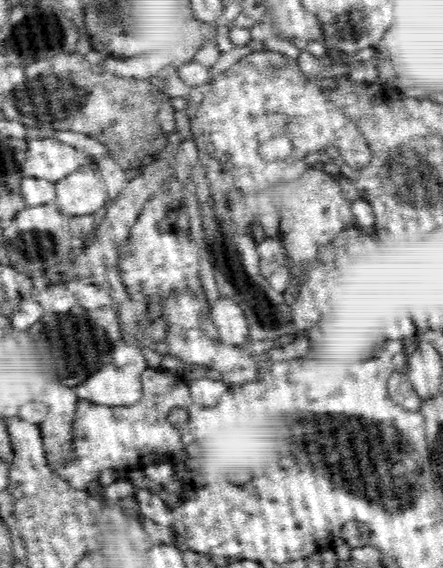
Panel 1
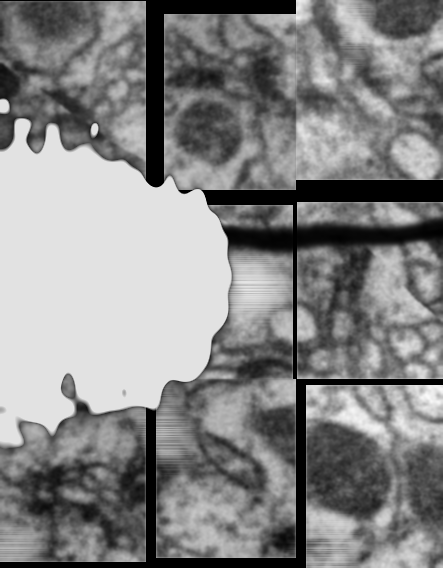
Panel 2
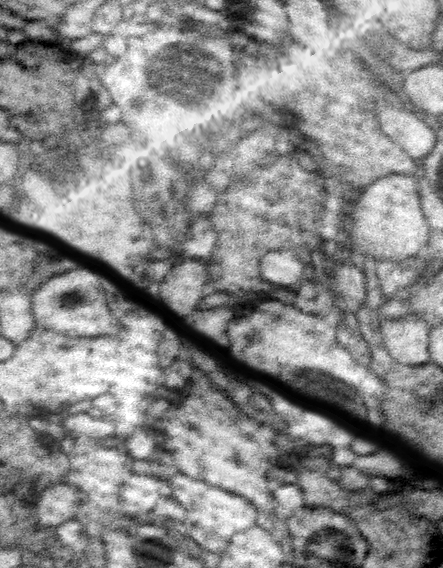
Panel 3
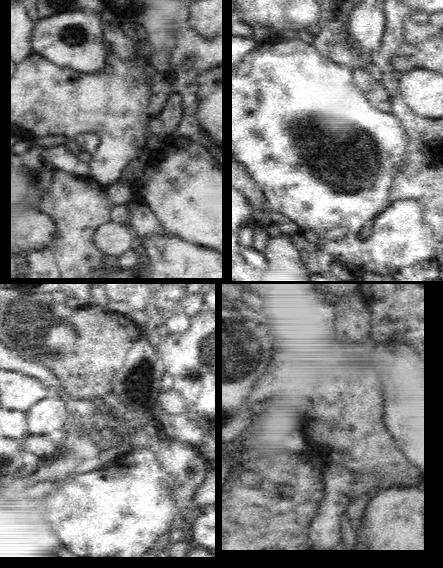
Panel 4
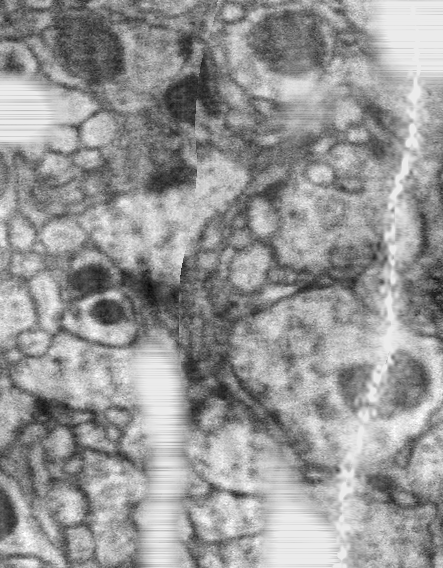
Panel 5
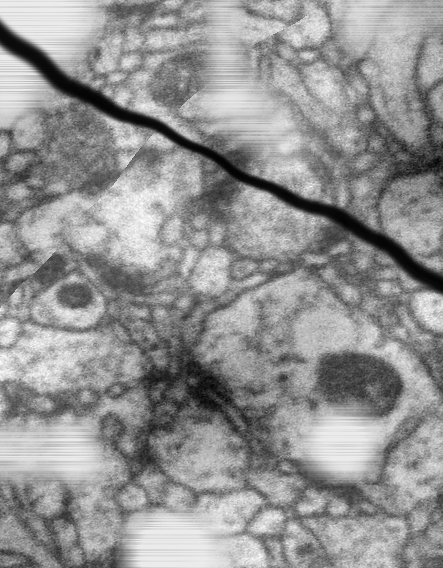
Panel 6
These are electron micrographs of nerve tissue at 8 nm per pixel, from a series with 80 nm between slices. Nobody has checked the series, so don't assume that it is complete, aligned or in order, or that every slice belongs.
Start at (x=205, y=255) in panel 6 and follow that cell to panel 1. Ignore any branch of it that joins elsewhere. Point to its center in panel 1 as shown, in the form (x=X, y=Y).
(x=229, y=317)

